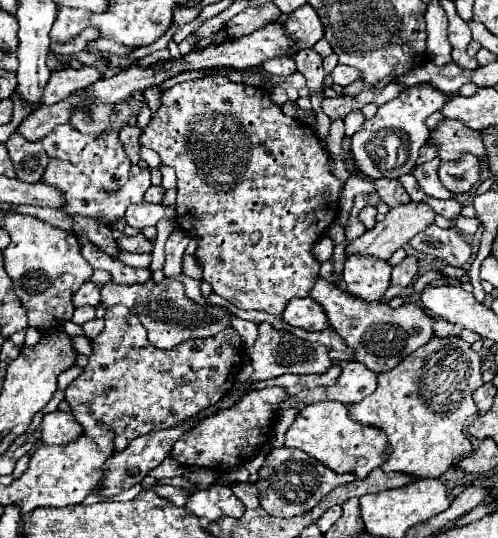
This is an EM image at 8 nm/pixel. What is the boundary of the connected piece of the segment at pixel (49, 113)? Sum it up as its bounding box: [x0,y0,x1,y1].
[17,93,81,141]

